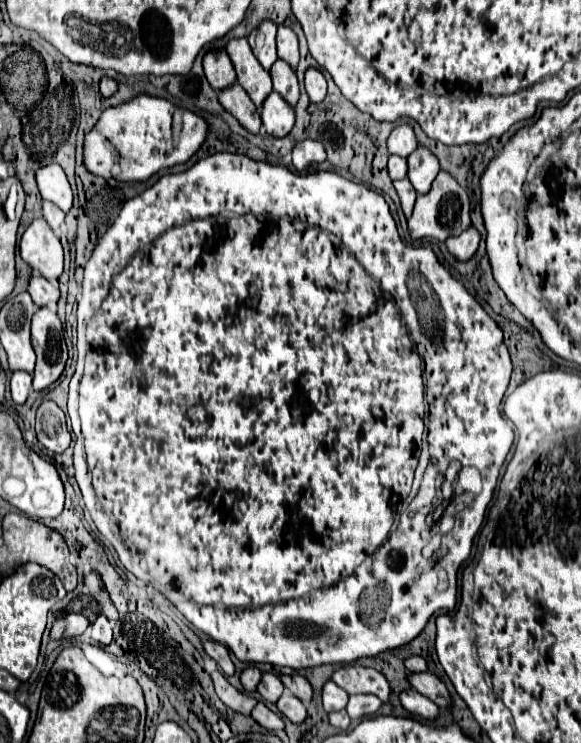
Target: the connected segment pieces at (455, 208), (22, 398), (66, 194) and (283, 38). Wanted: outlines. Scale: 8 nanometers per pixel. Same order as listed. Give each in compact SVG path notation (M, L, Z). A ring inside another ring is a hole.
M441 171L437 175L437 179L433 181L431 191L417 197L413 215L407 221L407 225L409 225L411 239L431 237L431 239L437 239L437 241L445 241L447 237L461 235L465 229L471 227L471 219L469 219L469 197L465 193L465 189L453 177L449 177L449 173Z
M15 371L11 377L11 397L15 403L25 403L31 391L31 375L25 371Z
M59 165L41 167L37 171L37 185L43 199L55 203L61 211L69 213L73 205L73 191L71 191L65 171Z
M291 29L277 31L277 55L281 61L289 63L291 69L297 69L299 47L297 47L297 35Z

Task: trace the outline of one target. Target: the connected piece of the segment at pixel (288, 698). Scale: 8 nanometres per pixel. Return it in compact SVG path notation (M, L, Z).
M285 691L285 695L277 701L277 709L279 709L291 723L303 723L305 717L307 717L305 705L303 705L295 695L291 695L289 691Z

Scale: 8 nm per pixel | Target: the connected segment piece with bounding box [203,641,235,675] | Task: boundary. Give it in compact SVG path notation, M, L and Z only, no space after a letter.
M205 641L203 647L205 647L207 655L219 663L219 667L223 669L225 675L233 675L235 673L235 665L233 665L233 661L229 657L229 649L225 645L221 645L217 641Z

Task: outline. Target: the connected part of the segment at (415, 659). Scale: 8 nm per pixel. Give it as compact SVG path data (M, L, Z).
M413 655L413 657L407 657L405 659L405 667L411 671L411 673L419 673L419 671L427 671L427 663L423 657L419 655Z

